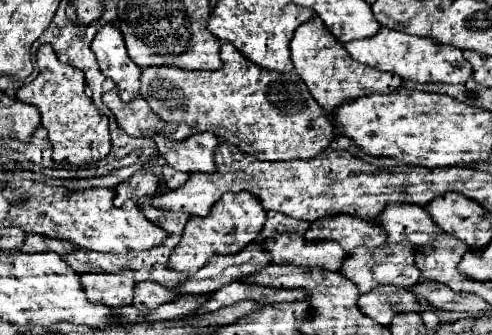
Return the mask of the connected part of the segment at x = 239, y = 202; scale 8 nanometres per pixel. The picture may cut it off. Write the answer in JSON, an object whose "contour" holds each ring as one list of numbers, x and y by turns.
{"contour":[[228,192,212,206,208,216,204,216,204,218,192,216,186,222,182,240,170,254,168,268,174,268,174,270,186,272,186,274,194,274,196,270,206,266,206,262,210,262,218,254,224,254,224,256,236,254,250,242,258,240,258,234,260,234,264,222,266,222,266,210,262,208,262,202,254,194]]}

